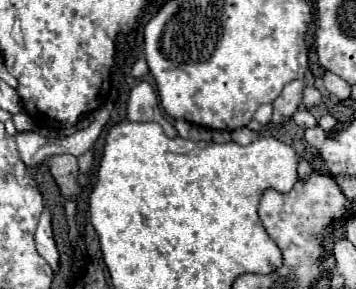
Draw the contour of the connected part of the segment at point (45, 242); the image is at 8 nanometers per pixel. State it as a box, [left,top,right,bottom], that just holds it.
[34,209,58,269]

